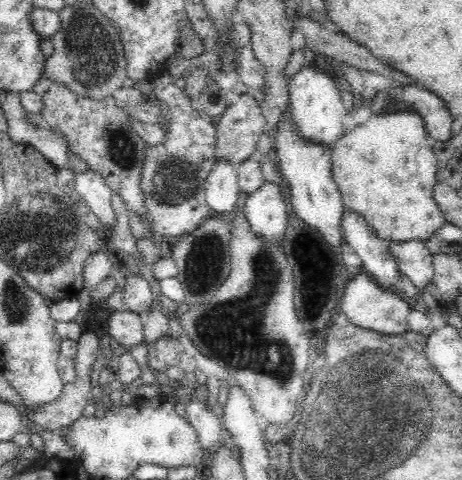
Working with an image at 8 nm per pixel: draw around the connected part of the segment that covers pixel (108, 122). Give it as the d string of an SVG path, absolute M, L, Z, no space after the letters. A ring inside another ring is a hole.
M41 76L37 84L33 84L33 91L43 99L43 108L39 112L45 118L43 125L49 129L59 129L65 135L68 150L79 154L88 164L89 170L98 172L107 186L121 196L127 212L137 213L142 222L146 208L139 181L147 146L145 141L128 127L128 114L115 104L112 96L105 96L103 100L82 98L71 92L68 86L53 82L45 76Z

